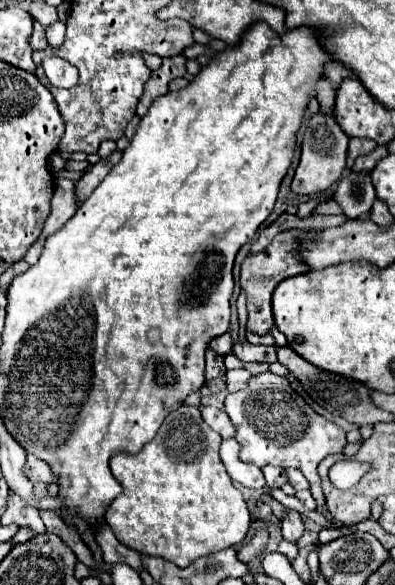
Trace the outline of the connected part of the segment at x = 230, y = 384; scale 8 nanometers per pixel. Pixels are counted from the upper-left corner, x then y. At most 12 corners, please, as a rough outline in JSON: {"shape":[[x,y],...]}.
{"shape":[[243,368],[227,370],[229,392],[241,390],[251,374]]}

